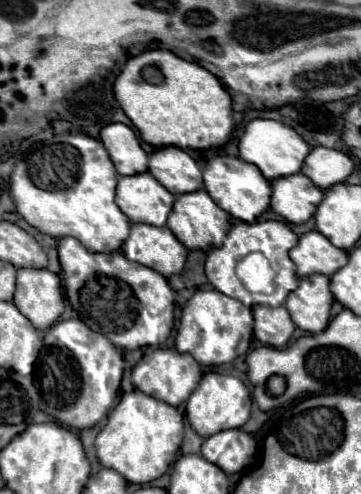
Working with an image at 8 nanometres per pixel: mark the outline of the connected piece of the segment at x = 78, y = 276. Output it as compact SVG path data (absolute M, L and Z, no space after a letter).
M77 238L59 240L62 285L73 310L95 332L107 336L117 348L157 348L173 328L173 298L169 282L155 270L127 262L121 252L93 254Z

